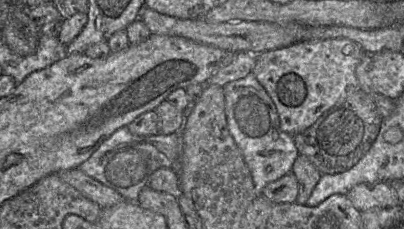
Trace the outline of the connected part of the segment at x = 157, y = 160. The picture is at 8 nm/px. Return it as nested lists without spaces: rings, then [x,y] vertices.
[[[127,126],[121,127],[109,136],[78,169],[99,181],[100,183],[116,190],[125,200],[136,202],[141,190],[147,186],[150,176],[162,167],[178,169],[182,151],[182,137],[180,132],[163,135],[139,136],[131,133]]]

